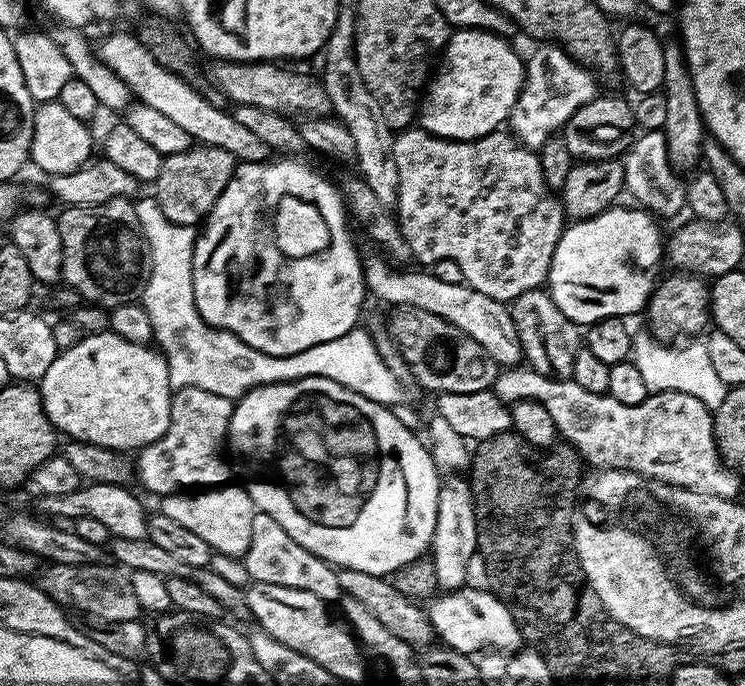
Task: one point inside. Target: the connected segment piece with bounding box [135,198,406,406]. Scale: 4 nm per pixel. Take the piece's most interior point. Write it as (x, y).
(198, 356)

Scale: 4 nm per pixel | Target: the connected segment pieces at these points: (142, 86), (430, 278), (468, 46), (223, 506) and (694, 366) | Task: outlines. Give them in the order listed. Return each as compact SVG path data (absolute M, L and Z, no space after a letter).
M116 32L113 36L106 37L100 44L100 50L98 48L98 56L126 84L139 103L154 106L154 110L166 114L166 118L182 126L182 130L186 130L186 134L197 145L221 148L240 162L264 162L269 159L270 150L262 142L262 138L258 138L251 130L246 130L246 126L242 126L242 122L238 122L231 111L223 112L223 107L211 104L207 95L202 92L200 94L197 87L187 84L180 76L175 76L162 67L139 35Z
M372 256L369 260L367 257L363 261L364 283L371 295L373 292L378 299L385 300L388 306L405 304L440 316L476 340L483 347L487 359L492 362L497 360L500 366L514 366L523 359L524 353L519 334L511 318L509 305L505 301L490 298L465 283L442 282L437 276L432 275L431 271L408 272L412 270L401 270L389 263L387 259L384 260Z
M477 28L453 31L442 53L442 63L421 95L419 127L447 140L477 140L497 131L512 113L526 71L522 56L520 60L508 44L511 43L505 37Z
M229 482L215 488L181 490L159 497L158 503L159 512L166 514L170 522L178 522L178 526L186 526L186 530L198 534L198 538L202 538L202 542L206 542L213 553L221 552L239 558L246 554L250 546L250 530L258 511L247 487L240 485L239 488L235 482Z
M651 334L637 335L632 341L630 359L633 364L638 366L638 371L641 372L649 393L681 392L682 394L694 394L694 398L698 398L707 408L713 410L722 406L722 398L726 398L728 393L728 385L722 382L722 378L718 378L718 373L714 371L714 366L710 362L710 354L706 354L703 339L696 338L691 342L673 346L671 343L657 340Z

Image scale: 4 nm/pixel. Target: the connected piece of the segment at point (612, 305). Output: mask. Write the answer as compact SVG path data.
M640 206L620 207L610 207L589 220L569 223L554 250L546 291L552 296L555 306L577 326L587 326L615 316L629 318L628 316L634 315L635 312L643 313L656 289L656 271L660 268L660 259L663 261L666 256L665 233L660 233L660 228L656 225L657 217L652 212Z

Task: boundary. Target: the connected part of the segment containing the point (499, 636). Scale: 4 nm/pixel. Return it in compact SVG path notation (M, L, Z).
M467 586L459 590L448 590L437 595L427 605L426 611L439 639L444 639L441 641L447 647L459 652L480 654L485 650L516 650L521 647L519 624L508 607L491 590L484 591Z

